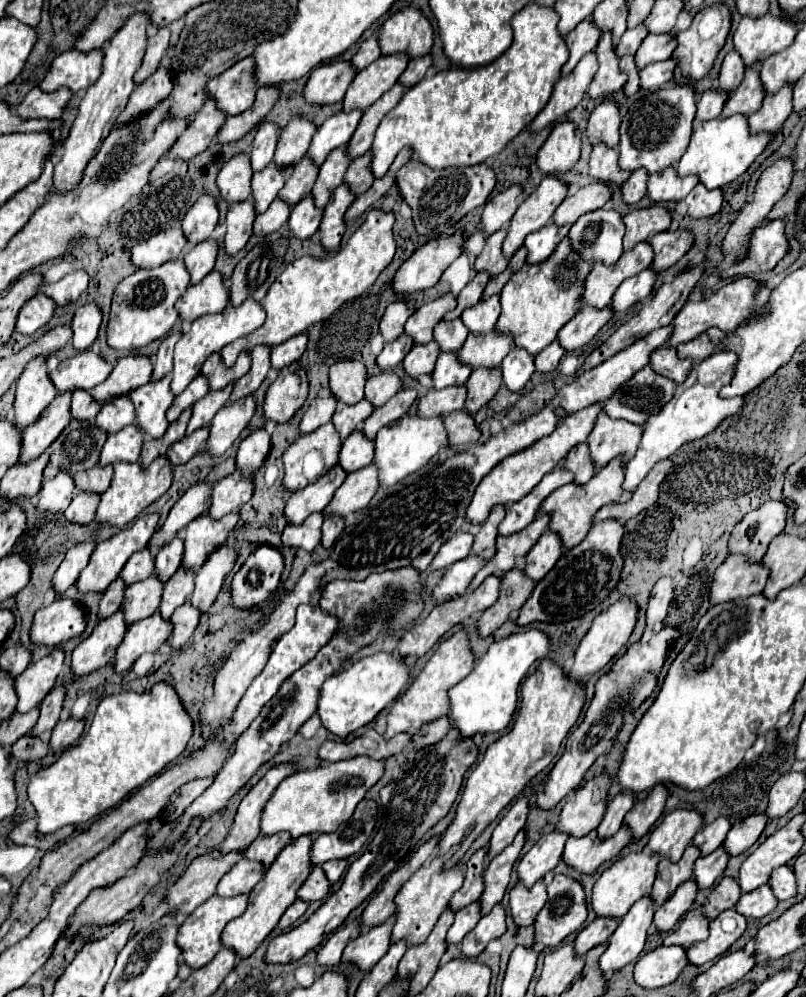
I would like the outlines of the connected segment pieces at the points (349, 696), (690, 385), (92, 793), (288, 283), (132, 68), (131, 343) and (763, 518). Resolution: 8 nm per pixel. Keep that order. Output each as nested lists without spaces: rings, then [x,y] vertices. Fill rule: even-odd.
[[[378,652],[374,656],[366,656],[358,662],[354,662],[350,668],[336,672],[330,676],[320,690],[318,698],[318,708],[316,714],[320,716],[322,726],[332,732],[338,738],[346,738],[348,734],[356,732],[358,728],[370,724],[380,710],[384,710],[398,694],[402,688],[408,684],[408,662],[392,656],[388,652]]]
[[[720,350],[712,356],[708,356],[706,360],[702,360],[696,368],[690,370],[686,380],[676,386],[674,398],[668,404],[664,404],[660,408],[660,412],[652,414],[644,422],[642,440],[638,444],[638,450],[636,450],[634,458],[630,458],[626,468],[624,468],[626,476],[624,476],[622,488],[626,492],[634,492],[634,488],[640,484],[640,480],[646,476],[646,472],[650,472],[650,468],[656,462],[660,462],[664,458],[670,458],[674,454],[674,450],[680,448],[682,444],[706,436],[724,418],[736,414],[742,408],[742,404],[744,404],[742,396],[730,398],[730,400],[724,400],[724,398],[718,396],[718,388],[726,386],[730,382],[730,376],[734,374],[734,360],[736,360],[734,352],[726,352],[726,350]]]
[[[164,682],[156,684],[148,694],[120,692],[120,694],[106,696],[98,704],[96,718],[88,734],[80,738],[74,746],[66,748],[54,764],[40,768],[36,774],[30,776],[28,800],[32,802],[38,814],[36,832],[52,834],[62,826],[84,824],[92,818],[98,818],[102,812],[116,808],[136,788],[140,788],[150,778],[158,776],[172,760],[176,760],[184,752],[190,736],[192,736],[192,720],[182,708],[174,688]]]
[[[372,208],[364,220],[364,224],[350,236],[348,244],[340,248],[336,254],[328,258],[314,258],[314,256],[302,256],[294,260],[270,286],[262,306],[266,310],[266,322],[258,328],[258,332],[252,332],[248,336],[242,336],[234,340],[232,344],[226,344],[222,348],[222,358],[226,366],[232,366],[236,362],[236,356],[242,350],[252,350],[254,344],[268,344],[276,346],[286,342],[288,338],[306,332],[310,326],[314,326],[320,320],[326,320],[330,314],[334,314],[346,300],[352,300],[354,296],[360,296],[374,284],[378,274],[392,262],[396,252],[396,240],[394,240],[394,214],[382,212],[378,208]]]
[[[132,16],[124,24],[124,28],[112,38],[112,44],[104,50],[102,74],[96,80],[96,84],[92,84],[88,88],[86,96],[82,98],[82,102],[78,106],[78,116],[76,116],[72,128],[70,128],[68,138],[64,140],[64,156],[54,166],[54,182],[52,182],[50,192],[60,192],[60,194],[70,192],[72,188],[76,188],[80,184],[86,164],[98,152],[98,148],[102,146],[102,142],[110,134],[116,118],[126,108],[128,98],[130,98],[130,94],[134,90],[132,76],[138,70],[138,64],[142,62],[142,52],[144,52],[144,46],[146,46],[146,30],[148,30],[148,26],[150,26],[148,16]]]
[[[182,258],[170,260],[152,270],[138,270],[126,280],[122,280],[112,298],[110,322],[108,322],[108,346],[114,350],[132,350],[148,346],[150,342],[166,336],[174,322],[178,320],[178,312],[174,302],[184,294],[190,284],[190,274],[184,266]]]
[[[768,500],[748,512],[730,534],[730,552],[744,554],[750,560],[762,560],[772,538],[784,530],[786,516],[788,504],[784,500]]]

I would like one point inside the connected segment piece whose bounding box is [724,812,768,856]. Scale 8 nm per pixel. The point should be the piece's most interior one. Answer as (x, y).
(744, 834)

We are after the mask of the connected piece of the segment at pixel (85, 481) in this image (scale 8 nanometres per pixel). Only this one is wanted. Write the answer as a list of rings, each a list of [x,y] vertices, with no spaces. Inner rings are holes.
[[[112,464],[108,466],[94,466],[90,470],[82,470],[74,476],[76,480],[76,490],[86,490],[86,492],[106,492],[112,480]]]

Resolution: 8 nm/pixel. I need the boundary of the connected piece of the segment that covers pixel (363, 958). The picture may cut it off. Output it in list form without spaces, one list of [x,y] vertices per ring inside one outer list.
[[[394,916],[384,924],[366,928],[356,940],[352,940],[342,956],[342,962],[352,962],[362,972],[368,972],[390,948],[390,932],[394,926]]]

